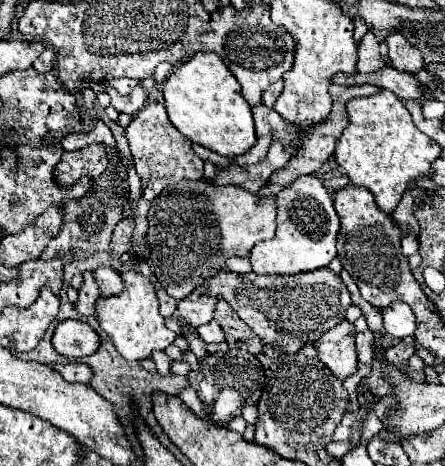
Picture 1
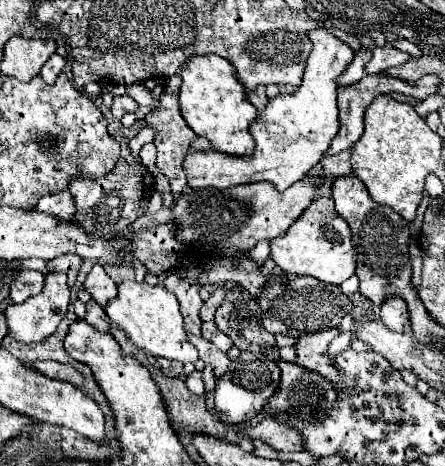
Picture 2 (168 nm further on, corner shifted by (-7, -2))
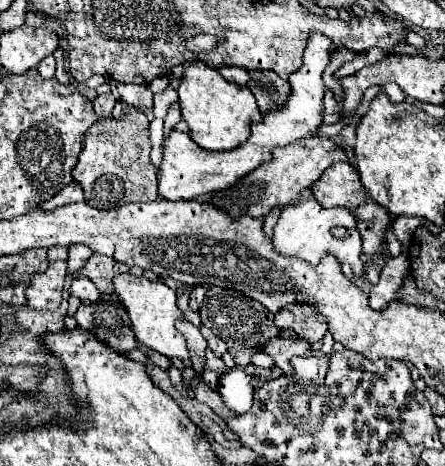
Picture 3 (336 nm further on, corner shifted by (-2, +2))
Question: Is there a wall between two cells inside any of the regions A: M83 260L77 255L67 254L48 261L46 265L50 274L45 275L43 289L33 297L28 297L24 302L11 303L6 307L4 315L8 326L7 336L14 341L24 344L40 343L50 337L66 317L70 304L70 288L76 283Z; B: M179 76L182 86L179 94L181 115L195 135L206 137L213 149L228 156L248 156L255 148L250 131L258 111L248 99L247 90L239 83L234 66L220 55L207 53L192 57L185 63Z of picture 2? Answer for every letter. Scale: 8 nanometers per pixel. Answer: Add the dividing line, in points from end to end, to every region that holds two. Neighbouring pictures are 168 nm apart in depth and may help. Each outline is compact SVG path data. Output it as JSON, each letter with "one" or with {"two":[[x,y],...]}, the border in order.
{"A":{"two":[[50,273],[57,271],[62,273],[69,286]]},"B":"one"}

